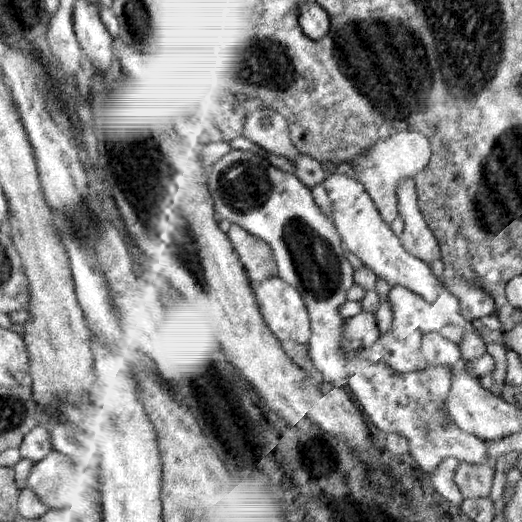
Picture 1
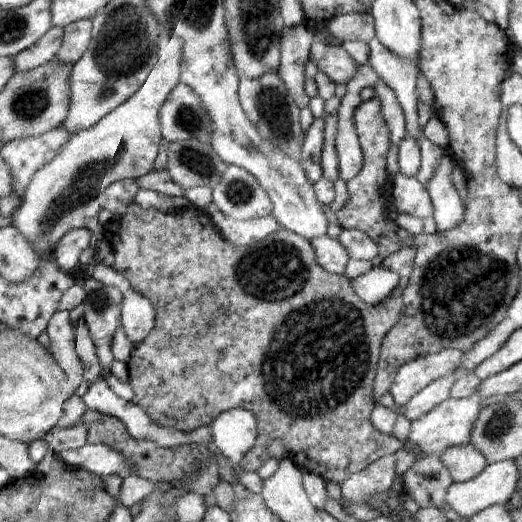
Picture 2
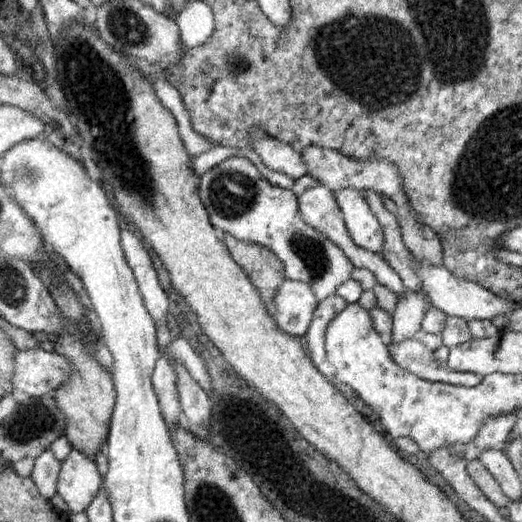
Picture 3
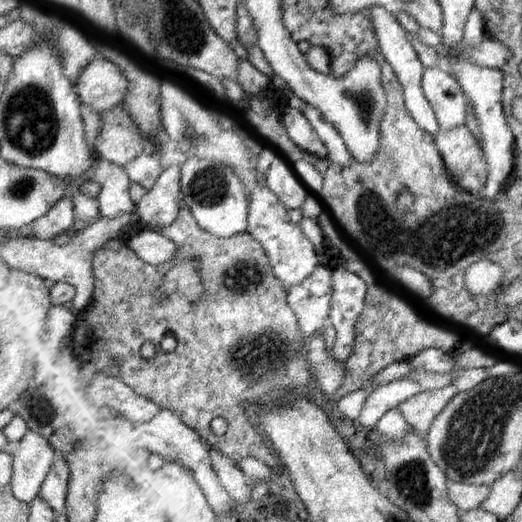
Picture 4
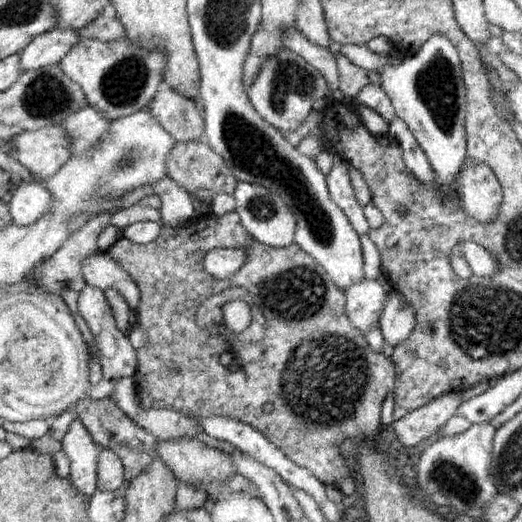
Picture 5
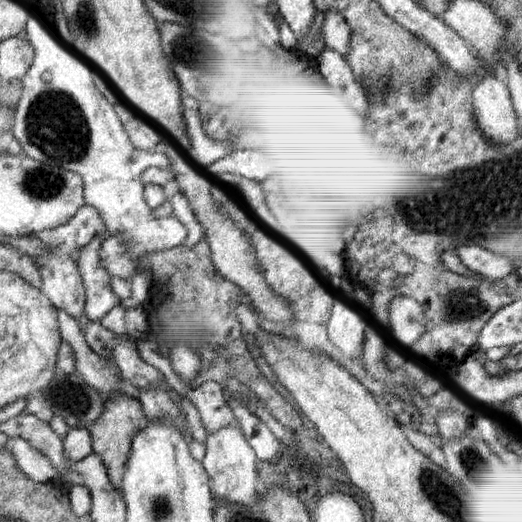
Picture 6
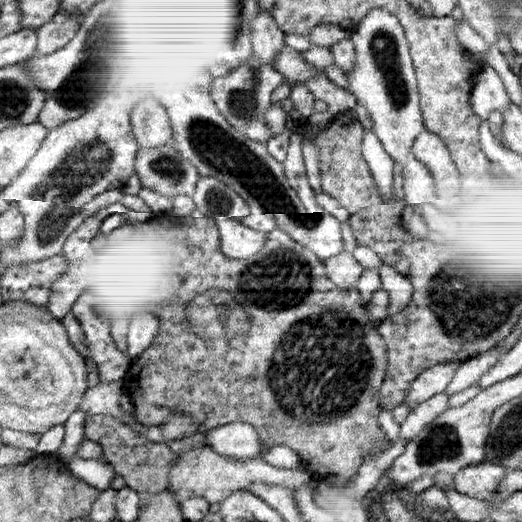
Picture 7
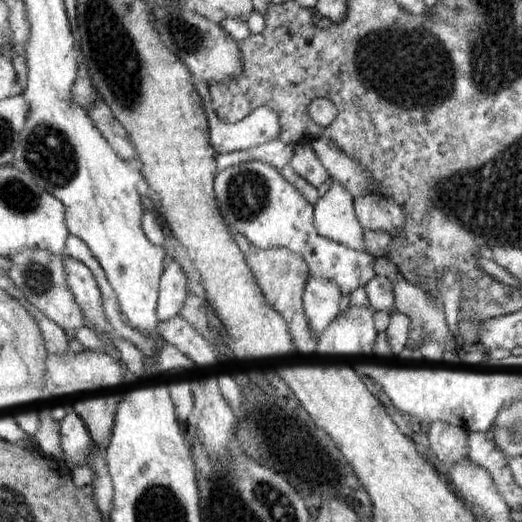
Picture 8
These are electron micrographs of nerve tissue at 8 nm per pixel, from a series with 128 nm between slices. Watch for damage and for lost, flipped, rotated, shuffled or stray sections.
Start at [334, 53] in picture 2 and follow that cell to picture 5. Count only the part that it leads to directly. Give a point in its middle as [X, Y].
[323, 59]

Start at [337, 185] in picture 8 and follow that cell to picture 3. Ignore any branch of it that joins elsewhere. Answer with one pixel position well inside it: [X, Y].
[318, 207]

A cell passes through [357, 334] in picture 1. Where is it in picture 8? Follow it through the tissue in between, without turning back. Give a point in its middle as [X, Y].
[428, 391]

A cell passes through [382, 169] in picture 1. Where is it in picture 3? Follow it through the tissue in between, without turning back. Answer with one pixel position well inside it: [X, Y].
[395, 254]

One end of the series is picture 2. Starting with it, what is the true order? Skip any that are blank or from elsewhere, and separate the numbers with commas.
2, 7, 5, 4, 6, 8, 3, 1

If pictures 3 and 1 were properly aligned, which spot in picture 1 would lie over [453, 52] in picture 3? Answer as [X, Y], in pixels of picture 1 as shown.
[473, 73]

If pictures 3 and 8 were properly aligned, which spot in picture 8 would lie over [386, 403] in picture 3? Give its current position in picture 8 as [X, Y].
[394, 377]

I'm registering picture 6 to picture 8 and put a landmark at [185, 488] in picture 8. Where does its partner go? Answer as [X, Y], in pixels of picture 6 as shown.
[192, 488]

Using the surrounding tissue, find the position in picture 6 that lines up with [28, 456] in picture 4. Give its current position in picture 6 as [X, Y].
[69, 448]

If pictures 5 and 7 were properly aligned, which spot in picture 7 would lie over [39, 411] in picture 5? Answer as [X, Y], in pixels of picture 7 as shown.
[33, 419]

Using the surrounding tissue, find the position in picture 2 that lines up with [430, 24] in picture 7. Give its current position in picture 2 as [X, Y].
[445, 12]

